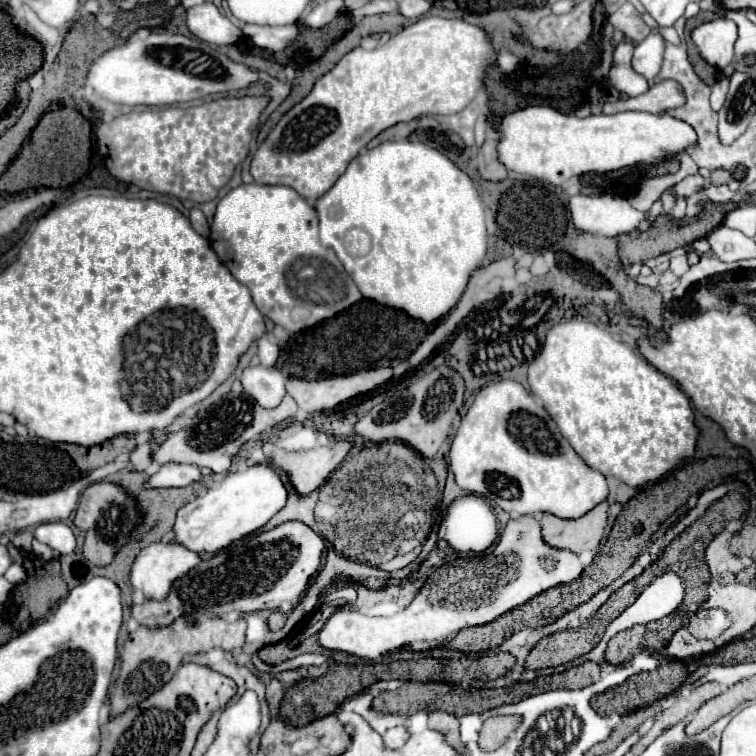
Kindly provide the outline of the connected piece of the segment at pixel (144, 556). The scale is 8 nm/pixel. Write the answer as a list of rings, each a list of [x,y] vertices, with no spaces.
[[[174,539],[156,541],[156,543],[150,543],[148,547],[144,547],[138,553],[138,557],[132,565],[130,581],[132,581],[132,587],[136,591],[142,591],[146,599],[166,599],[172,583],[180,575],[186,575],[186,571],[190,571],[198,563],[200,563],[200,555],[194,553],[194,551],[186,551],[186,547],[182,547],[178,541],[174,541]]]

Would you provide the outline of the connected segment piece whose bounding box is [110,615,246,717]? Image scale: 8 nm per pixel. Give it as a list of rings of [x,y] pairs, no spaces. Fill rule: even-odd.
[[[182,615],[170,627],[138,627],[134,633],[130,633],[128,641],[124,643],[122,653],[122,669],[116,679],[116,685],[110,695],[112,705],[112,717],[124,713],[126,709],[138,705],[146,697],[150,697],[154,691],[158,691],[164,683],[168,683],[174,675],[174,671],[180,667],[180,659],[184,655],[204,653],[214,647],[220,647],[224,651],[236,651],[244,645],[244,633],[246,633],[246,619],[240,617],[234,623],[222,619],[222,617],[210,617],[210,615]]]

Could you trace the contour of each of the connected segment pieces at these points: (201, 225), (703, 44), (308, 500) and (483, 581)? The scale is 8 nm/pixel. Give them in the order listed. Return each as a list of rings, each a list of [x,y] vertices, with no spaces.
[[[194,207],[194,209],[190,211],[190,215],[188,215],[188,217],[190,217],[192,227],[194,227],[202,237],[206,237],[206,239],[208,239],[208,237],[210,237],[210,225],[208,225],[208,221],[206,221],[204,213],[202,213],[200,209],[196,209],[196,207]]]
[[[716,19],[692,31],[692,41],[700,49],[700,55],[718,69],[724,69],[734,63],[736,37],[738,27],[730,19]]]
[[[314,491],[314,493],[310,493],[310,495],[292,493],[290,499],[288,499],[288,503],[286,503],[286,507],[280,509],[280,511],[278,511],[278,513],[262,527],[262,529],[268,531],[268,529],[278,527],[278,525],[284,523],[284,521],[296,519],[296,521],[302,521],[302,523],[306,523],[308,527],[312,527],[312,529],[316,531],[316,529],[318,529],[318,525],[316,525],[316,521],[314,521],[316,499],[318,499],[318,491]]]
[[[522,515],[508,521],[504,535],[490,553],[456,559],[432,571],[426,585],[408,607],[401,606],[396,599],[396,604],[379,608],[380,619],[372,619],[371,614],[366,617],[356,609],[338,609],[320,631],[320,643],[328,649],[346,651],[362,659],[376,659],[370,661],[373,663],[391,663],[390,655],[395,651],[412,650],[416,641],[436,645],[454,631],[490,623],[550,587],[572,583],[580,577],[582,569],[576,553],[550,547],[542,539],[540,521],[532,515]]]

